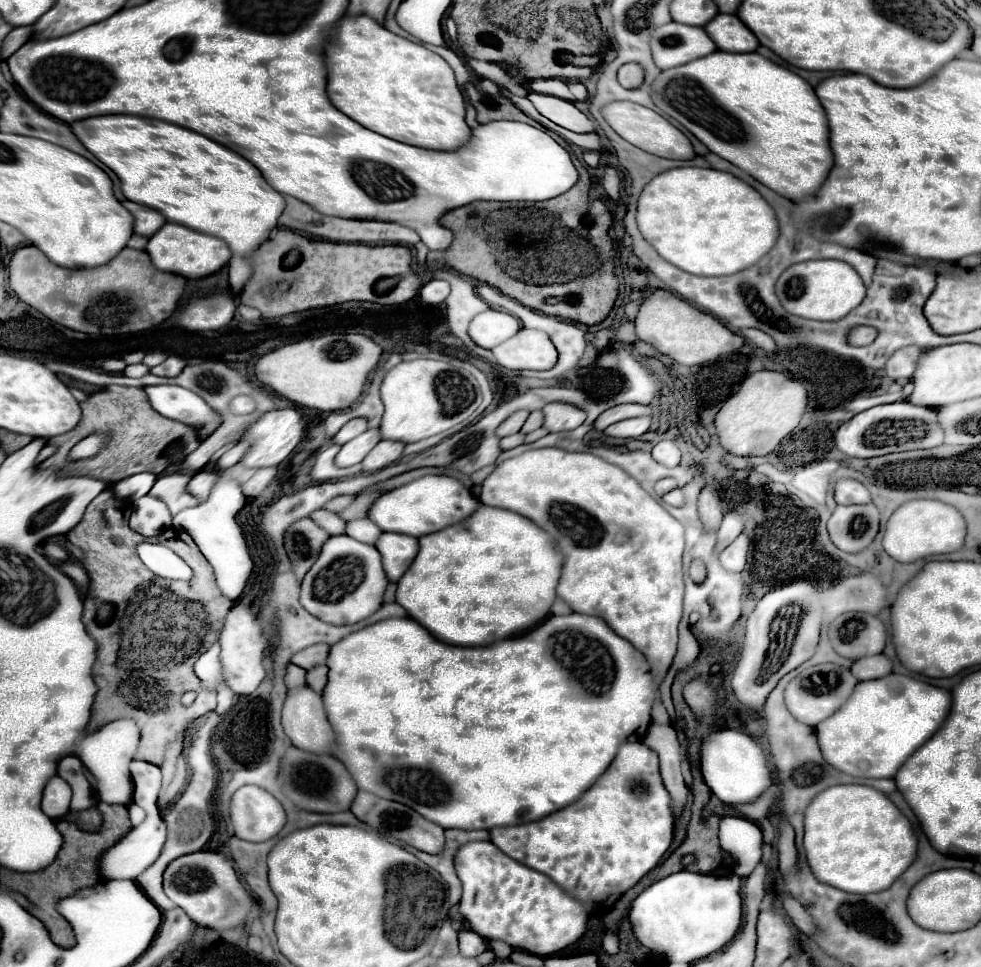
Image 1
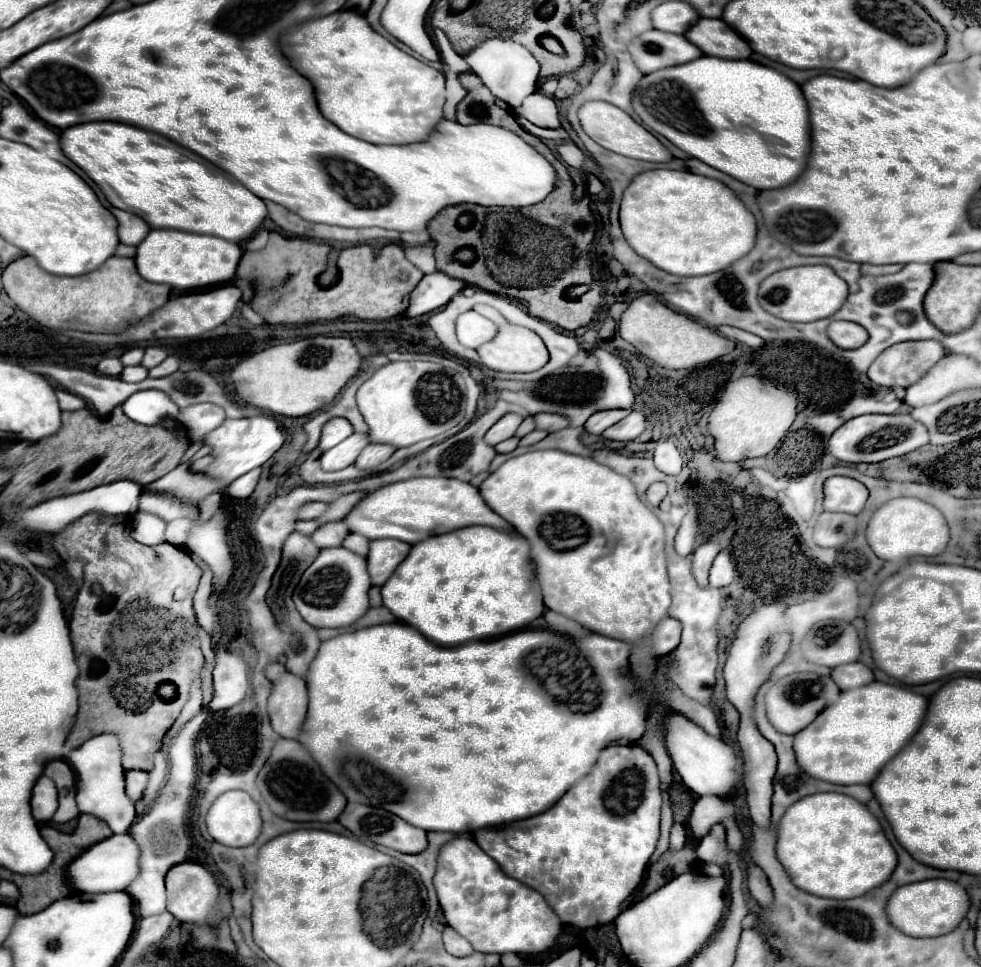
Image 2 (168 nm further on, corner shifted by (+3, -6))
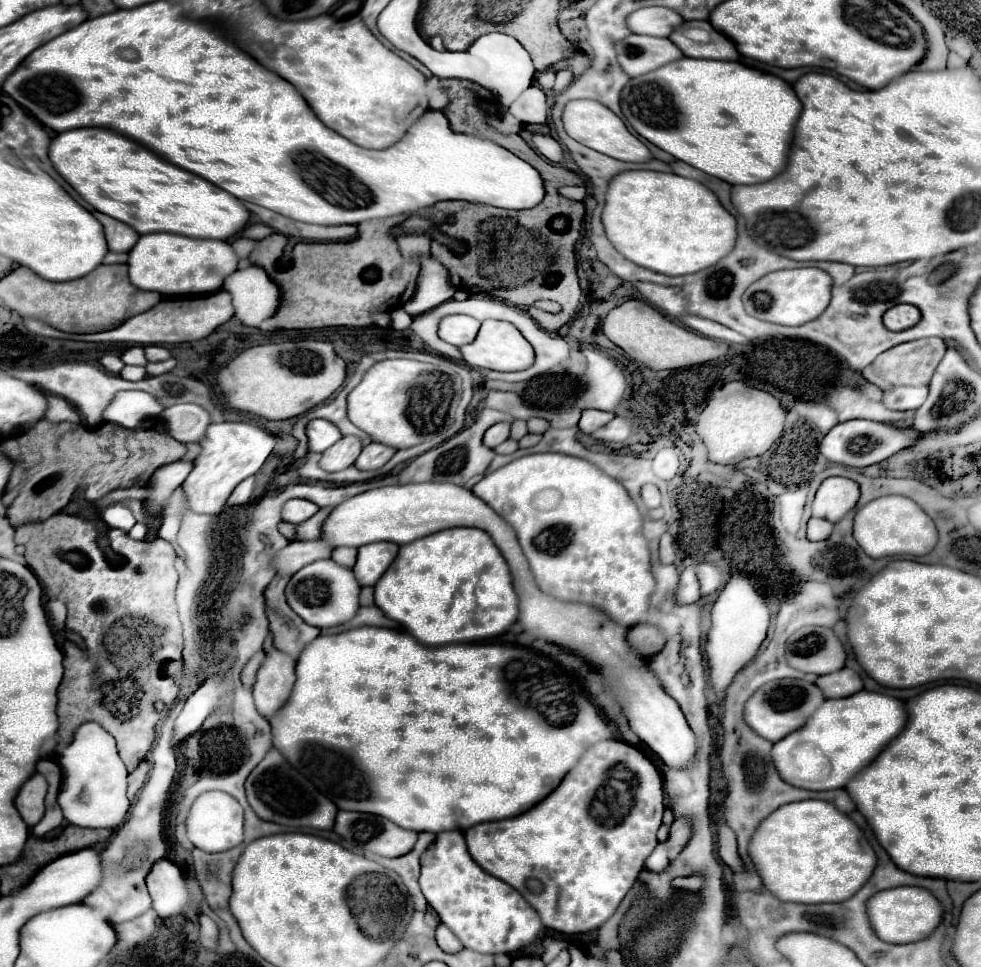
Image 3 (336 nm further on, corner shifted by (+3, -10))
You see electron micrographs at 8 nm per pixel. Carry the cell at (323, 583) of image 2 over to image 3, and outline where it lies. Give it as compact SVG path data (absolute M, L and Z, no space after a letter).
M320 559L314 561L306 567L302 567L288 583L286 587L286 597L290 607L310 625L324 629L324 627L334 627L350 621L356 611L360 609L360 585L356 583L356 577L352 575L352 569L340 567L332 559Z

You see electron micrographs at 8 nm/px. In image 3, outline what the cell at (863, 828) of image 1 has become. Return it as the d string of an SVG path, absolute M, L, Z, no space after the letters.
M818 799L788 803L776 809L770 817L766 817L756 829L756 835L752 837L750 855L760 877L764 879L764 885L776 897L796 903L842 903L866 885L878 865L878 857L860 827L846 813L838 811L836 805Z

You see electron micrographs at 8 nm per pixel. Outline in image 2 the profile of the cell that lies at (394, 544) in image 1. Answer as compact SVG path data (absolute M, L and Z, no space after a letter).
M378 539L370 541L370 551L366 555L368 573L372 585L384 585L394 569L406 559L410 545L398 539Z

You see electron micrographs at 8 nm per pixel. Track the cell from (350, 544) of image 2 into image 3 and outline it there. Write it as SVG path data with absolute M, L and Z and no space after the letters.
M338 547L338 549L334 549L332 559L336 559L336 563L340 563L344 567L354 567L354 563L356 563L356 549L354 547Z

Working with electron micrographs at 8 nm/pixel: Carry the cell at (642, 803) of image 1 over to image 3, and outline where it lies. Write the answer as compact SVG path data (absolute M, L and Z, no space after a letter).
M600 741L592 747L598 749L588 749L580 763L564 777L564 783L540 807L532 807L528 815L516 819L480 823L480 827L464 833L472 859L484 871L520 891L536 907L548 929L566 935L600 929L616 913L658 843L656 831L662 825L664 813L662 777L638 749L624 741Z

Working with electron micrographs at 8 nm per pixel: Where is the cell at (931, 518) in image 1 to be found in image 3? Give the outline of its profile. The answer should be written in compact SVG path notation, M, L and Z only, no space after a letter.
M888 495L870 501L854 517L854 535L866 555L872 559L898 555L928 555L938 543L938 529L932 517L912 499L902 495Z

